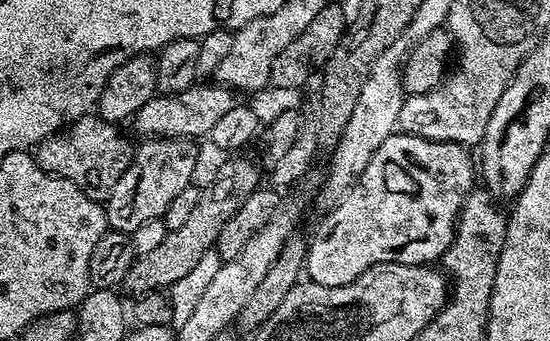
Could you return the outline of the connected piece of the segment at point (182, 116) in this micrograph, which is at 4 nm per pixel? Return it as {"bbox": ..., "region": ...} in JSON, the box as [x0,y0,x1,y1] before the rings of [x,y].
{"bbox":[131,84,239,140],"region":[[[195,84],[178,94],[157,94],[131,119],[131,127],[137,134],[142,134],[142,139],[150,138],[187,138],[190,140],[204,139],[215,128],[215,123],[226,112],[231,112],[239,104],[239,98],[228,86],[212,84],[201,86]]]}

